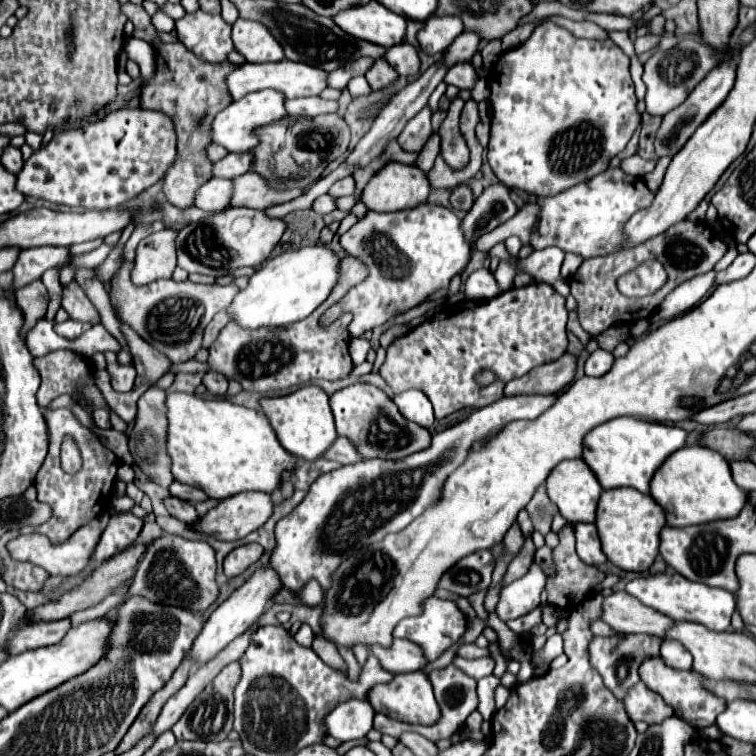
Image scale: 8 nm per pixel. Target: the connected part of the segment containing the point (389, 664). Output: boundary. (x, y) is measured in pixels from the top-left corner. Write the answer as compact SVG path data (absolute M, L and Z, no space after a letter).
M393 640L391 648L373 646L371 652L381 660L381 666L389 670L391 674L403 674L413 670L423 670L427 666L427 658L423 654L423 648L413 644L411 640Z

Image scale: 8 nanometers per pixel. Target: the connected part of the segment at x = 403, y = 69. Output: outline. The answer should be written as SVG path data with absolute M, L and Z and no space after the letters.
M395 44L393 48L387 50L385 60L401 74L401 76L413 76L419 72L421 60L417 54L417 48L411 44Z

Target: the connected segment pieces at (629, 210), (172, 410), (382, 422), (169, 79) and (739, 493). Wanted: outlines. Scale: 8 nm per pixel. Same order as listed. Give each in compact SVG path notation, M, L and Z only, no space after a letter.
M607 168L589 182L581 182L557 196L539 200L543 208L531 228L531 246L535 250L557 246L585 260L607 256L623 246L623 226L627 220L635 212L649 208L651 202L651 190L641 178L629 176L621 168Z
M173 392L167 396L167 408L169 408L167 452L173 460L171 472L177 482L201 488L203 492L207 492L209 498L225 500L233 494L247 490L273 494L281 484L283 472L293 474L297 468L297 456L285 452L285 448L275 438L273 428L269 428L269 422L263 416L263 412L249 410L245 406L237 406L227 400L203 400L197 394L181 394L181 392Z
M357 382L347 388L341 388L329 398L329 404L335 416L337 434L349 438L363 460L399 460L419 450L425 450L431 444L431 432L427 428L421 428L419 424L405 420L399 414L395 402L373 384Z
M131 2L121 6L121 12L133 22L133 38L141 38L155 48L155 74L141 88L141 106L157 108L165 112L175 122L177 130L177 160L173 168L169 168L163 184L163 192L167 200L177 208L189 208L195 202L197 190L213 178L213 162L207 158L207 146L211 144L211 124L213 116L227 108L233 98L227 90L225 78L237 68L231 62L209 64L189 52L181 42L163 44L159 42L157 30L151 24L151 16L143 10L143 6L135 6Z
M685 446L673 452L673 456L657 468L657 476L653 476L649 486L653 500L657 500L667 514L667 524L675 528L733 518L741 512L747 500L747 492L741 490L731 478L729 462L719 452L705 446Z

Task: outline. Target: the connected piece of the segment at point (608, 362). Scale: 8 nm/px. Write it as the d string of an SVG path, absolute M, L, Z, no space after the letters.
M599 348L599 350L595 350L595 352L589 356L589 360L585 362L585 374L587 374L587 376L603 376L603 374L607 374L607 372L611 370L613 362L615 362L613 352Z

